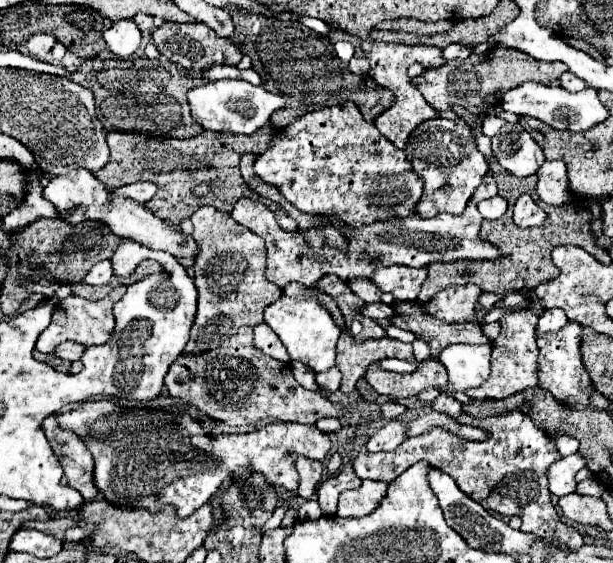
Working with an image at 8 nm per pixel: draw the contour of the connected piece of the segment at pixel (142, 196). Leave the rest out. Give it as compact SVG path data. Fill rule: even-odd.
M139 182L139 184L131 184L131 186L117 188L113 194L123 196L123 198L133 198L135 202L145 204L149 198L153 198L153 194L155 194L155 184L151 184L151 182Z

